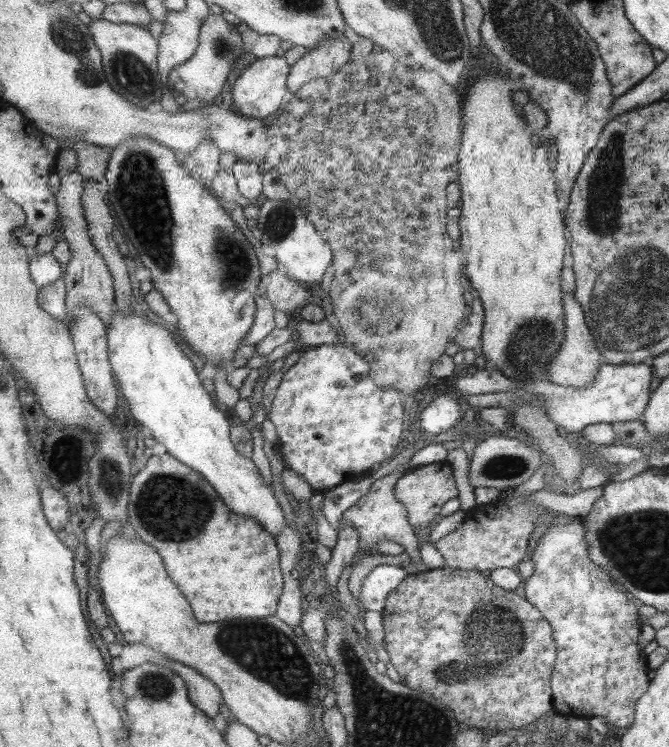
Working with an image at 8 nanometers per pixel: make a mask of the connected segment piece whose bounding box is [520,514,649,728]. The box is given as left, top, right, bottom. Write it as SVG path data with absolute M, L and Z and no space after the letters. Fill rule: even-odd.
M559 514L553 516L549 528L530 557L533 574L524 580L520 591L551 626L556 642L556 663L552 675L553 709L563 717L602 717L616 728L629 727L635 720L635 705L647 692L645 658L637 648L639 622L637 608L621 594L613 580L589 555L588 540L581 518Z

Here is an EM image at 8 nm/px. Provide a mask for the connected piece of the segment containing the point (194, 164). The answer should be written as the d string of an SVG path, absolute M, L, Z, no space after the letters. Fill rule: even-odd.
M205 139L185 159L186 170L189 170L194 178L198 178L199 182L205 182L209 186L210 180L215 172L219 170L219 157L220 153L218 152L217 146L213 145L211 139Z

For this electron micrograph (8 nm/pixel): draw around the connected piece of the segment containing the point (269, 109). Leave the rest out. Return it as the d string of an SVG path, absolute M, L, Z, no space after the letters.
M273 55L255 59L255 61L251 63L249 67L243 69L239 77L234 80L231 96L233 106L235 106L237 113L255 119L263 119L269 116L269 114L273 114L273 112L279 108L279 105L281 105L283 96L287 94L289 72L291 72L291 67L285 62L285 58L283 57Z

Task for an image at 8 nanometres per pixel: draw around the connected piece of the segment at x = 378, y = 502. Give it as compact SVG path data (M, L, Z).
M407 463L399 464L395 467L395 470L389 472L387 475L373 480L369 492L367 491L365 496L361 496L359 500L355 501L355 504L351 505L341 514L341 521L339 522L341 526L337 530L341 529L343 525L353 525L353 529L357 531L357 537L359 537L357 557L375 553L375 546L379 540L391 540L391 542L394 542L398 546L403 546L404 552L410 558L407 574L413 575L428 569L421 562L421 558L419 558L417 538L413 533L413 527L407 520L407 510L403 504L395 500L393 494L395 482L397 482L397 478L401 478L405 474L407 471L405 468L407 468Z

